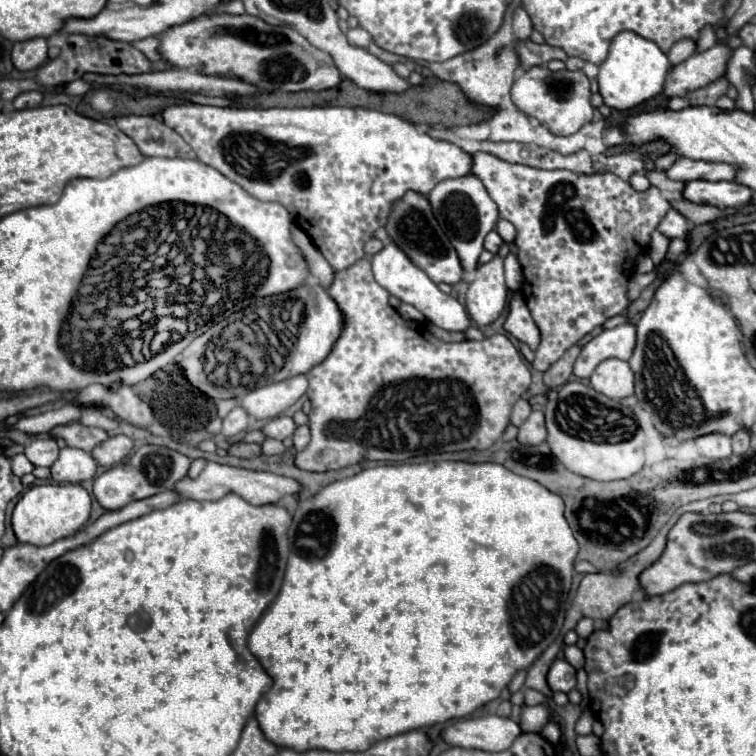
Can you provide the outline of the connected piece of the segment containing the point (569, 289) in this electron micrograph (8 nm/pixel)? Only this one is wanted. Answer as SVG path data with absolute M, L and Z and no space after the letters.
M473 153L471 171L477 175L489 197L499 207L499 217L515 225L517 237L517 259L523 267L525 279L525 303L531 311L535 325L541 331L541 343L535 351L533 367L547 371L569 347L573 347L583 335L601 327L609 317L621 315L629 307L627 281L633 273L635 257L647 249L651 233L669 211L671 203L661 195L657 187L647 191L635 191L627 181L613 173L579 175L567 169L535 169L519 163L503 161L491 153Z

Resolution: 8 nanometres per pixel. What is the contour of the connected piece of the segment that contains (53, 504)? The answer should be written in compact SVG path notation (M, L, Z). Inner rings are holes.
M33 485L17 501L11 527L19 543L29 545L51 545L59 539L75 535L89 519L91 497L81 485Z

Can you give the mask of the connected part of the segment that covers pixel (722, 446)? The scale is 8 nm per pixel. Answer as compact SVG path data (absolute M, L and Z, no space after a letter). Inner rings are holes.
M709 433L707 437L697 437L695 441L699 445L701 455L709 459L723 459L731 455L731 439L723 433Z

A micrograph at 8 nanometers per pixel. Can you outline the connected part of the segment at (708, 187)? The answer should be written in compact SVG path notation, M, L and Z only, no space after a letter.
M687 181L683 189L683 199L701 205L715 205L715 207L739 207L751 201L751 189L735 183L735 181Z

